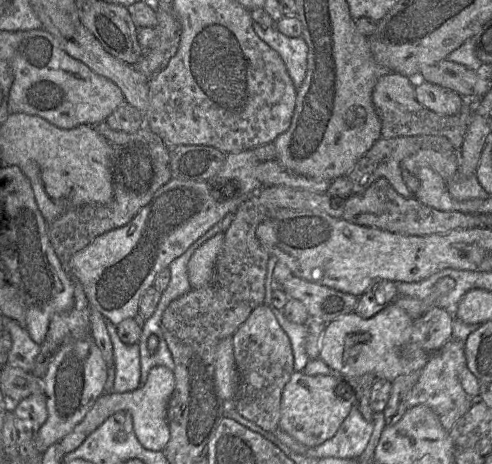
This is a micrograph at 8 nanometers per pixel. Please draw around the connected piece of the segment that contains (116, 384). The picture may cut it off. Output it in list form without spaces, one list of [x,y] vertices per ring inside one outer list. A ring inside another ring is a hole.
[[[107,320],[106,326],[113,344],[115,373],[108,372],[104,392],[134,391],[139,388],[141,376],[139,344],[123,343],[117,334],[117,325]]]

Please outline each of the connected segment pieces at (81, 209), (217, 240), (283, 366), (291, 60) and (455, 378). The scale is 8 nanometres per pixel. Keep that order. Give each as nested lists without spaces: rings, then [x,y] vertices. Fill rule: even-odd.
[[[134,140],[113,147],[112,200],[107,204],[86,204],[72,208],[48,223],[51,244],[64,265],[97,236],[129,223],[150,202],[156,191],[173,178],[170,170],[171,148],[165,142]]]
[[[220,232],[198,247],[188,262],[188,276],[192,289],[209,285],[214,277],[217,256],[224,242]]]
[[[264,303],[252,311],[232,338],[239,374],[239,387],[233,401],[234,408],[241,416],[263,430],[276,432],[279,429],[282,392],[294,372],[290,339],[272,310]]]
[[[253,21],[255,33],[282,58],[293,84],[298,89],[306,75],[308,46],[302,36],[290,38],[275,26],[265,27]]]
[[[451,338],[438,351],[429,355],[426,364],[421,369],[417,383],[407,396],[406,407],[425,405],[438,416],[442,416],[456,406],[460,406],[467,398],[470,398],[466,395],[460,382],[460,375],[465,367],[464,344]]]

